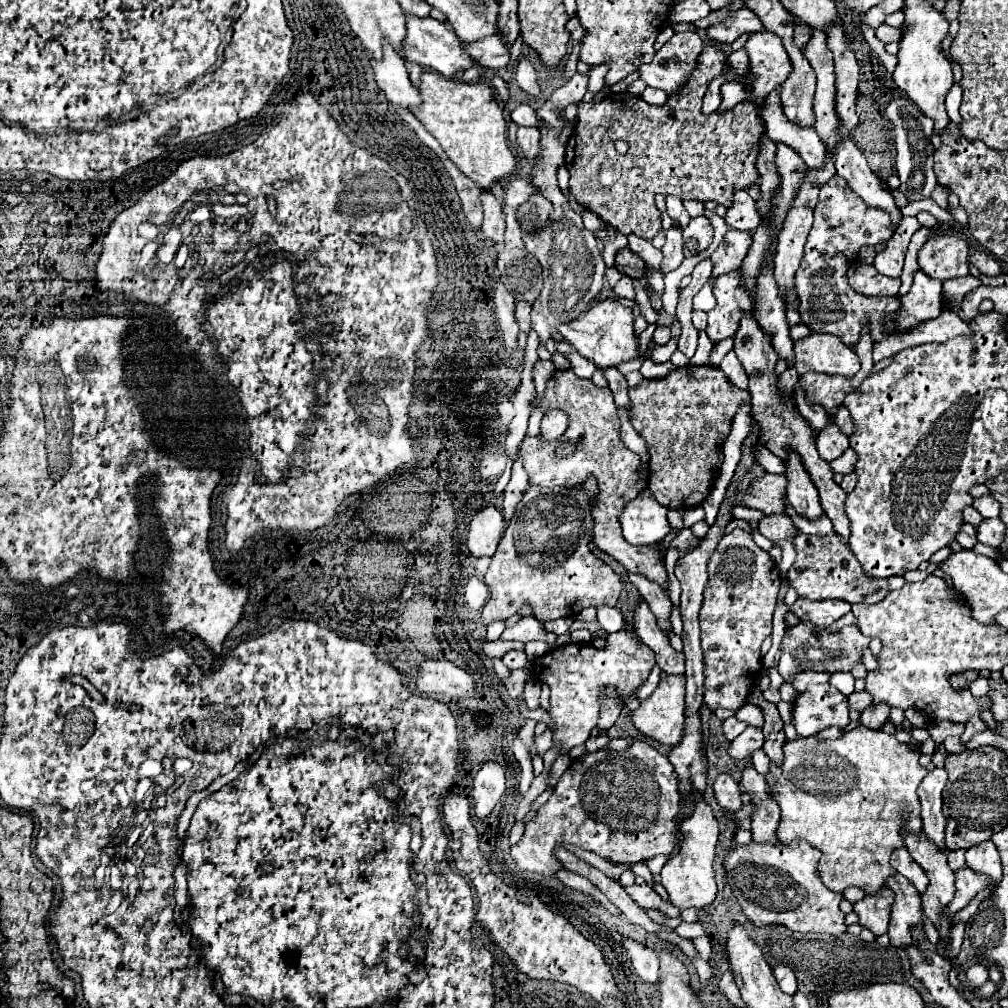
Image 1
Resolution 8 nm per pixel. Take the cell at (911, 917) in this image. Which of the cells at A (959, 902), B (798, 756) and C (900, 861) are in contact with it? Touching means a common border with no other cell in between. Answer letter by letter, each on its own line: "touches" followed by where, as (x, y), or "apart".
A: apart
B: touches (887, 878)
C: touches (909, 881)

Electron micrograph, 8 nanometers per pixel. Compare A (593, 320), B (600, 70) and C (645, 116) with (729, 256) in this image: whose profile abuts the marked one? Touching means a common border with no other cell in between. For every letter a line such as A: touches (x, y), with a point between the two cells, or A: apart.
A: apart
B: apart
C: apart

